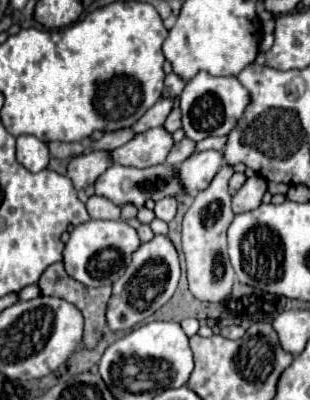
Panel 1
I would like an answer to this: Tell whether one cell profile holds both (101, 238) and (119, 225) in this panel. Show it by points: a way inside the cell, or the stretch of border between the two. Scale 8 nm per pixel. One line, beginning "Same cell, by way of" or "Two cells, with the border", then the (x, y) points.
Same cell, by way of (110, 240)

